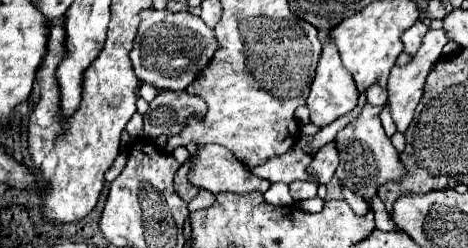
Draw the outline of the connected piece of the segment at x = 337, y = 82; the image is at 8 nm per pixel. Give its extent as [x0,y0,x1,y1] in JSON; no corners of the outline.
[306,35,358,127]

